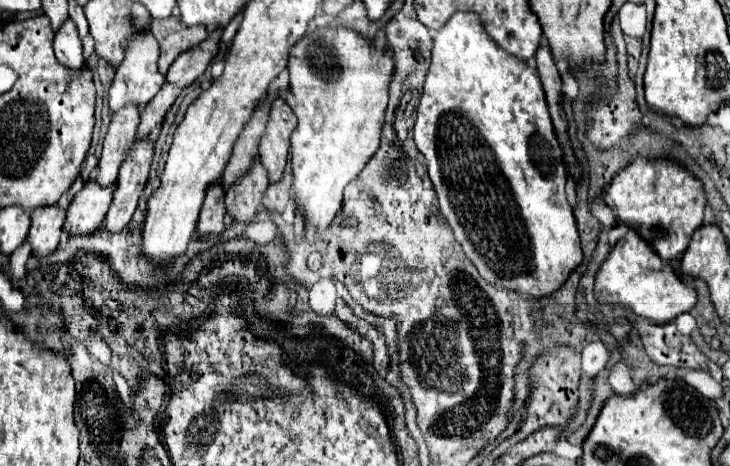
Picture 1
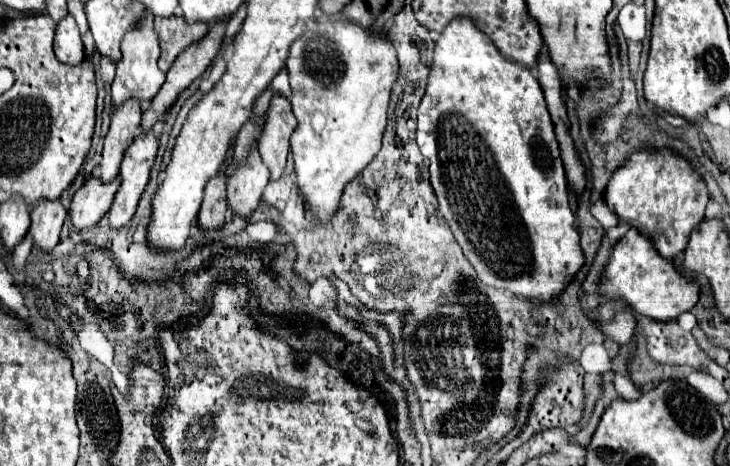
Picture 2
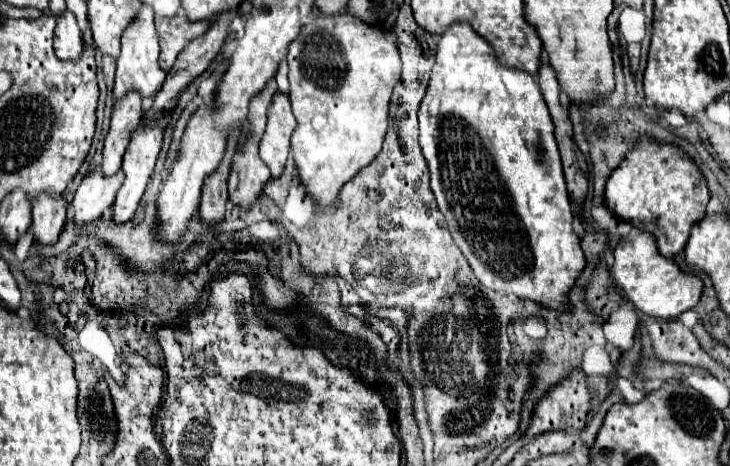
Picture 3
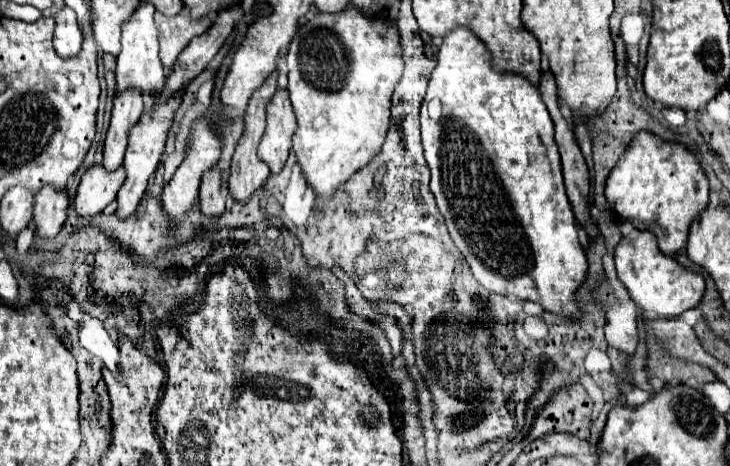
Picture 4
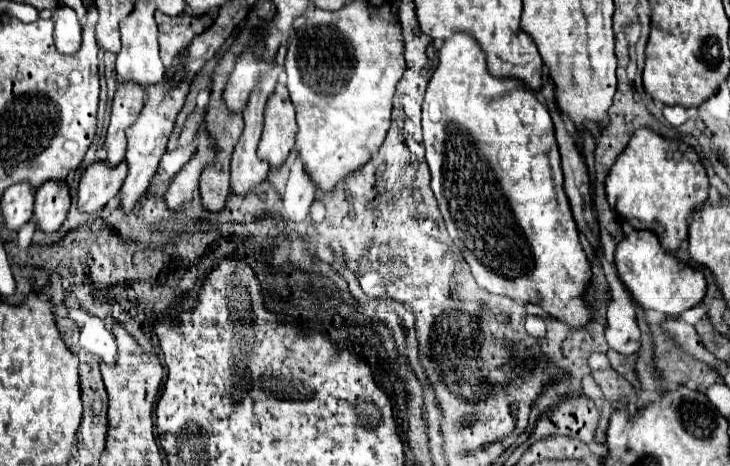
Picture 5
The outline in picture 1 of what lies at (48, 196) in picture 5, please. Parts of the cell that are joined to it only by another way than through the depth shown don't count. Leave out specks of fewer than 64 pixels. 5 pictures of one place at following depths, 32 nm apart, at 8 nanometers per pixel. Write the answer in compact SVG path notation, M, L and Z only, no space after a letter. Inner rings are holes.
M58 206L40 208L32 212L32 226L30 226L28 242L32 246L32 254L38 260L50 256L58 248L64 216L66 216L64 210L60 210Z

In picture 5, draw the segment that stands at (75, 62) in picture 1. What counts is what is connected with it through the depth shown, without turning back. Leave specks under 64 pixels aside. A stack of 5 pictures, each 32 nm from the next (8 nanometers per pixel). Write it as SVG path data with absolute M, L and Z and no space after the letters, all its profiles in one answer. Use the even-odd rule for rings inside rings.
M68 6L56 8L52 14L54 20L54 44L58 52L76 54L82 44L82 28L78 24L76 12Z

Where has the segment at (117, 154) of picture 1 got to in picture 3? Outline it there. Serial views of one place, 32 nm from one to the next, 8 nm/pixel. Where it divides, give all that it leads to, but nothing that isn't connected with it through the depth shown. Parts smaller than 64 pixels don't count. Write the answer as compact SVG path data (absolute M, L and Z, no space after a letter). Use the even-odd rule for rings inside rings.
M124 96L120 104L114 104L110 130L104 140L104 160L100 170L104 176L114 176L120 170L122 156L130 144L134 130L142 122L142 98L140 96Z

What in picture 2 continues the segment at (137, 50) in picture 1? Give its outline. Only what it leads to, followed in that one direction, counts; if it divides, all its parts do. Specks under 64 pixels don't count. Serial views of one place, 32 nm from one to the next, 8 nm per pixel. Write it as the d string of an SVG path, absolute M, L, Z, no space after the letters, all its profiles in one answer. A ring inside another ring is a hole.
M148 12L144 24L140 24L140 28L130 30L122 40L122 60L116 68L116 78L114 78L114 84L110 90L112 108L122 106L130 98L146 102L156 96L156 92L162 88L164 78L166 78L166 74L158 70L158 64L156 64L158 56L160 56L160 46L158 46L154 28L152 28L152 14Z

